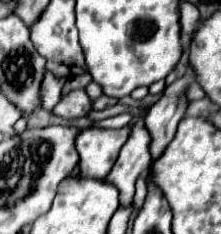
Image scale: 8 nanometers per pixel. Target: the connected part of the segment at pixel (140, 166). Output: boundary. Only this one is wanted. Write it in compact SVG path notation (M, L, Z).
M138 118L132 124L132 132L128 142L122 146L120 156L106 176L106 180L112 180L114 186L120 192L120 204L130 204L134 196L134 184L140 174L144 174L150 168L152 156L150 156L150 142L152 136L144 124L142 118Z

